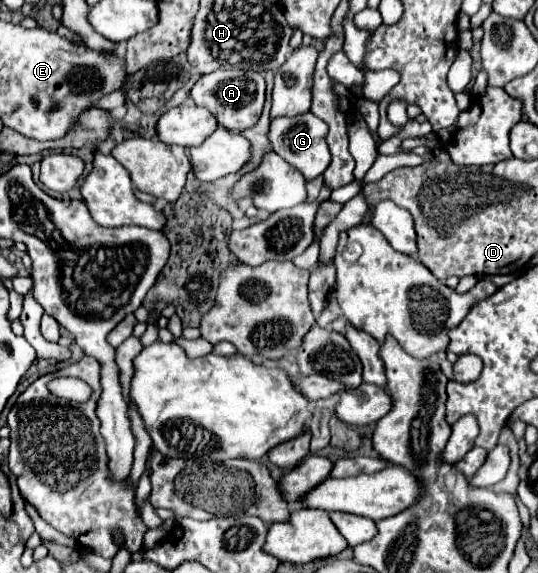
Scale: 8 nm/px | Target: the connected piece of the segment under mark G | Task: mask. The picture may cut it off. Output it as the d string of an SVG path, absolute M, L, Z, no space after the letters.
M311 111L295 115L295 117L275 117L271 121L271 131L269 131L269 139L273 145L273 151L283 157L287 163L291 163L295 169L299 169L303 173L303 177L307 181L319 177L327 165L329 165L329 147L325 143L325 135L327 135L329 127L325 121L321 121L319 117L315 117Z

